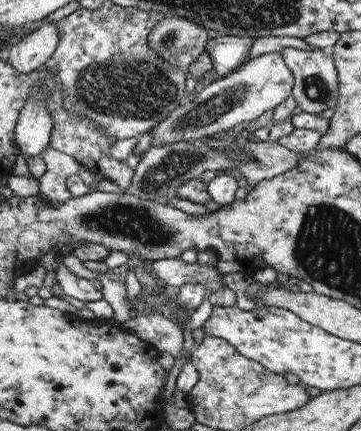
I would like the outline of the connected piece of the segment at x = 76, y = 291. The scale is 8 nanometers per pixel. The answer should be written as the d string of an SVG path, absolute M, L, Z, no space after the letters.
M56 252L58 264L55 274L58 280L58 284L63 290L63 294L71 296L83 302L102 299L102 292L98 291L98 289L94 287L94 283L96 281L82 278L75 272L68 270L66 265L62 262L63 257L64 256L57 254Z

